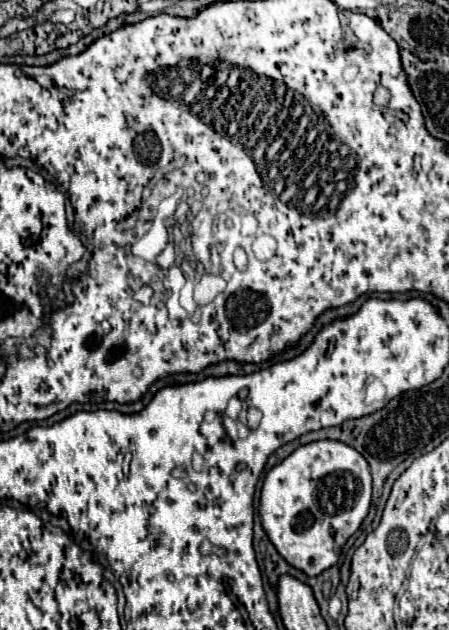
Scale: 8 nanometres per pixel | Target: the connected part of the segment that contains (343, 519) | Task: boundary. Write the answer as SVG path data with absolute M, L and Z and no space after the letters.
M319 440L299 446L281 464L273 466L261 488L261 524L287 564L305 572L307 576L319 576L337 564L343 544L359 530L371 504L371 472L367 460L351 446L335 440Z

